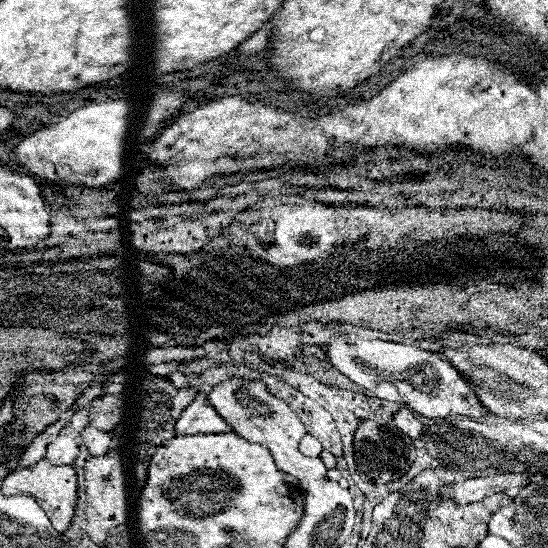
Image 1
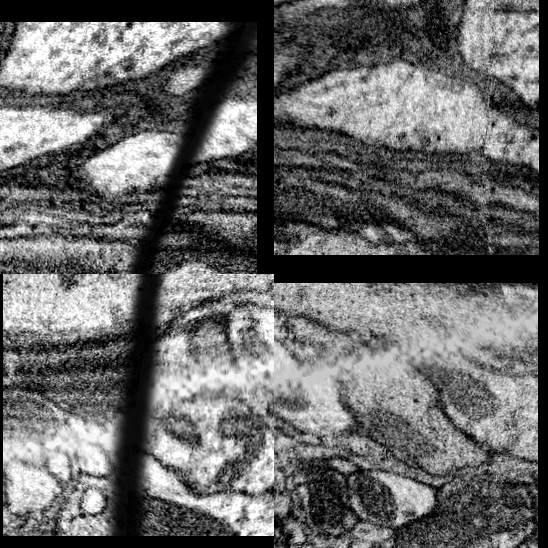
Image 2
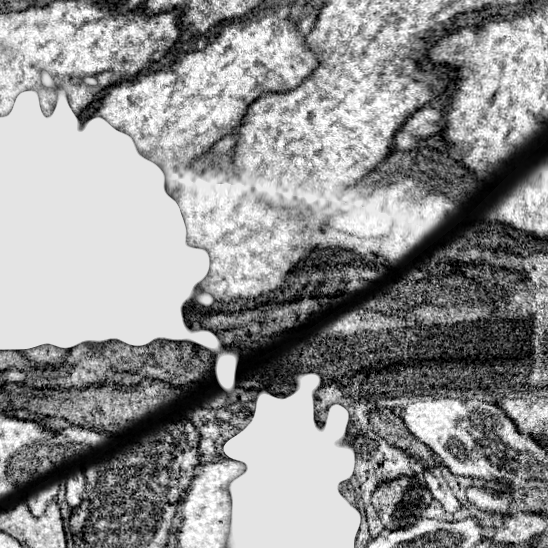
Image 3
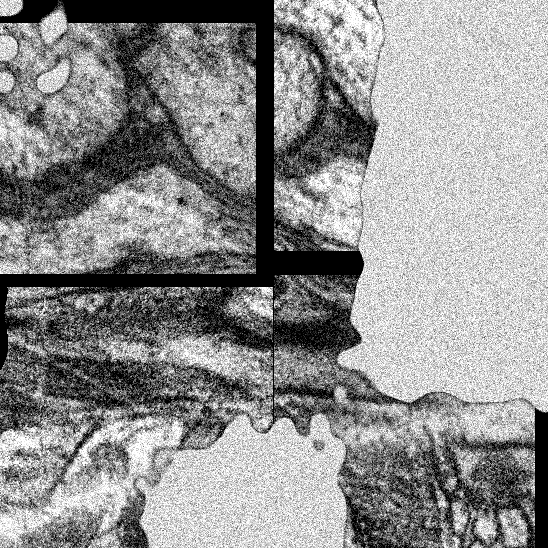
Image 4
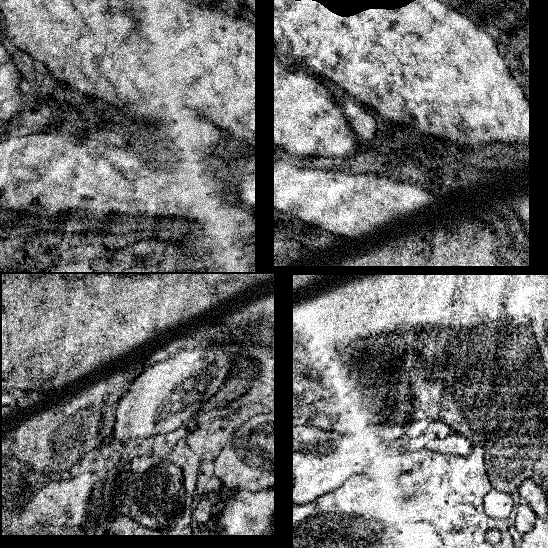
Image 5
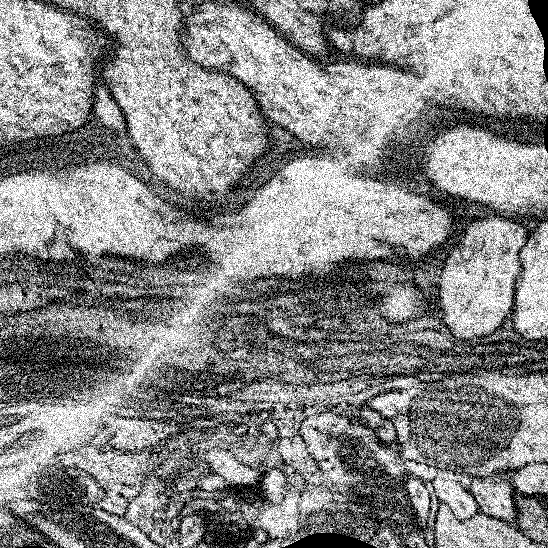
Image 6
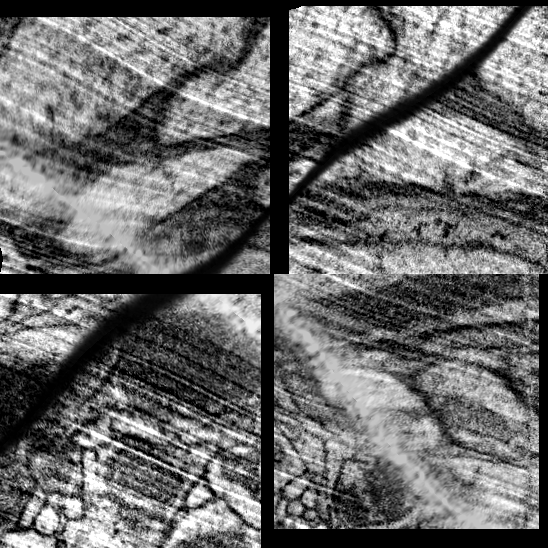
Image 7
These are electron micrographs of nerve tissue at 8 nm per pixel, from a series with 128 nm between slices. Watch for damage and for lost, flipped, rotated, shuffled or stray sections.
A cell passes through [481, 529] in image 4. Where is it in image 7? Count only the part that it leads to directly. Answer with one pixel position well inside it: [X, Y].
[46, 523]

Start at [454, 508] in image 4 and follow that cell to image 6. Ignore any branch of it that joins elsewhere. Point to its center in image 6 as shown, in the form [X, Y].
[418, 494]

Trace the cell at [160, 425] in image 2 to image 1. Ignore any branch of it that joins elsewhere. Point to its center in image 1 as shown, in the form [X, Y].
[248, 404]

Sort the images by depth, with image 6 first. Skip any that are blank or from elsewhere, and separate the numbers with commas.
6, 3, 4, 1, 7, 5, 2

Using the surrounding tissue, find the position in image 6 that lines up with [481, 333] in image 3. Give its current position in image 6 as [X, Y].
[53, 347]

